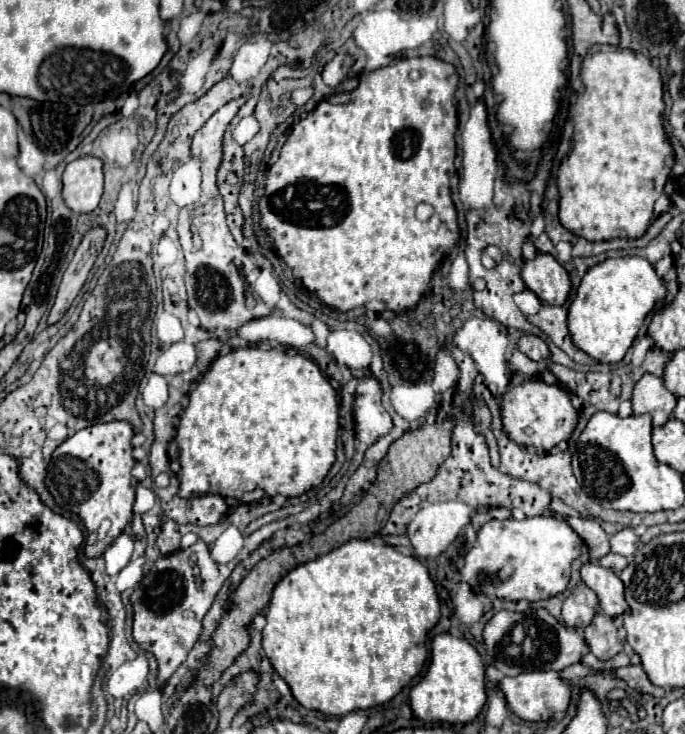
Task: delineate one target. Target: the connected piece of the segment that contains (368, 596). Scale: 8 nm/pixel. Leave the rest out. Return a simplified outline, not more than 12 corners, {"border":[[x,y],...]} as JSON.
{"border":[[348,540],[292,568],[262,648],[292,696],[392,700],[440,618],[428,570]]}

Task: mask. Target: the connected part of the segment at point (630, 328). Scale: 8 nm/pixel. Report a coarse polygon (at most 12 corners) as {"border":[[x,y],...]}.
{"border":[[646,258],[588,268],[568,308],[572,344],[620,362],[664,282]]}

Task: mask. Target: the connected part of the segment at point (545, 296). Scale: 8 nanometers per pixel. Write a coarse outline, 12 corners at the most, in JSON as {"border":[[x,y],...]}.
{"border":[[554,256],[524,260],[522,280],[542,302],[562,306],[570,276]]}

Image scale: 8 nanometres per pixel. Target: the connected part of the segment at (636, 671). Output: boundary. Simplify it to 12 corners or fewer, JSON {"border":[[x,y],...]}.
{"border":[[642,666],[618,668],[616,676],[636,692],[664,696],[664,688],[654,686]]}

